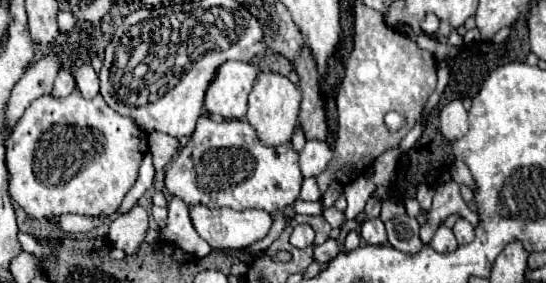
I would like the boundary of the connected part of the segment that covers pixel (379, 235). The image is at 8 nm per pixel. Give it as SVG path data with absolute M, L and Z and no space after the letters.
M379 218L365 220L361 226L361 238L367 244L387 244L387 234L385 234L383 222Z

